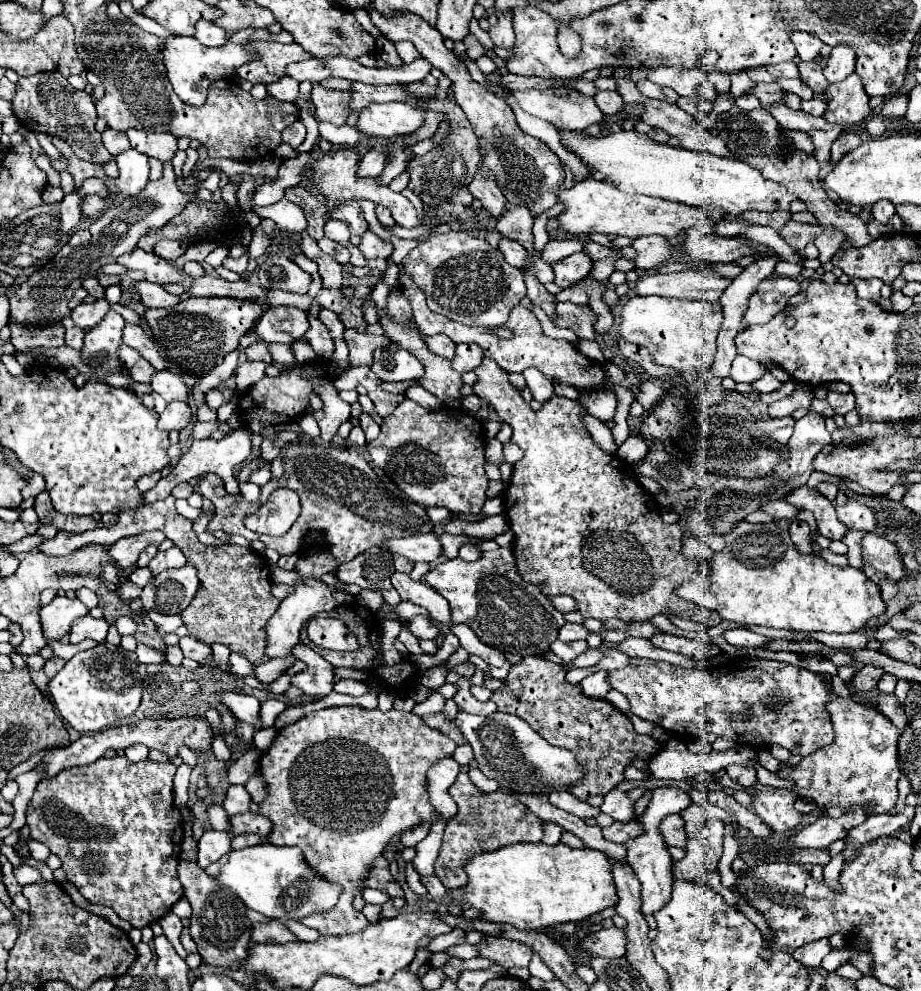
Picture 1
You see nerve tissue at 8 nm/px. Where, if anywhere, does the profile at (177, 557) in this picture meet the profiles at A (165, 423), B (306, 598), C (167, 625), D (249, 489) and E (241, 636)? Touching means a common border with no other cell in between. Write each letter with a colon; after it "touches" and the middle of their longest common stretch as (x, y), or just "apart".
A: apart
B: apart
C: apart
D: apart
E: touches (181, 552)

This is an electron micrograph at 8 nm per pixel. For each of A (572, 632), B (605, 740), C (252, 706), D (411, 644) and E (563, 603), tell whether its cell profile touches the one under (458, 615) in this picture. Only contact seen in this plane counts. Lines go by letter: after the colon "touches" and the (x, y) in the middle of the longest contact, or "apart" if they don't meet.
A: touches (559, 630)
B: touches (532, 655)
C: apart
D: apart
E: touches (555, 606)

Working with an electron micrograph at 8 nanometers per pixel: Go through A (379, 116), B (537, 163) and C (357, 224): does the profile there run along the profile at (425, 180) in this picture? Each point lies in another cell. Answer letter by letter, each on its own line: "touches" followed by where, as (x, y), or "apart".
A: touches (416, 106)
B: touches (468, 120)
C: apart

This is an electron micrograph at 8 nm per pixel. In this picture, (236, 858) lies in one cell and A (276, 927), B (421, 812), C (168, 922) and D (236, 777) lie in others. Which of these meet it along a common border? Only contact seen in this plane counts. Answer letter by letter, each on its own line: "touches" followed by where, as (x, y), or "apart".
A: touches (277, 919)
B: touches (315, 872)
C: apart
D: apart

